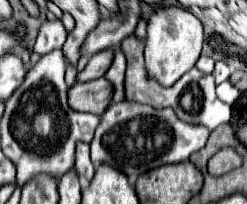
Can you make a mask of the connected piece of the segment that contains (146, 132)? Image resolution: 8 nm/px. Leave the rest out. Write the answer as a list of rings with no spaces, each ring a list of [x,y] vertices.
[[[125,99],[121,103],[113,103],[105,111],[91,141],[91,159],[93,165],[111,163],[125,175],[141,175],[161,165],[187,161],[195,151],[205,147],[207,137],[207,127],[185,123],[177,119],[171,109],[155,109],[151,105],[141,105]]]

